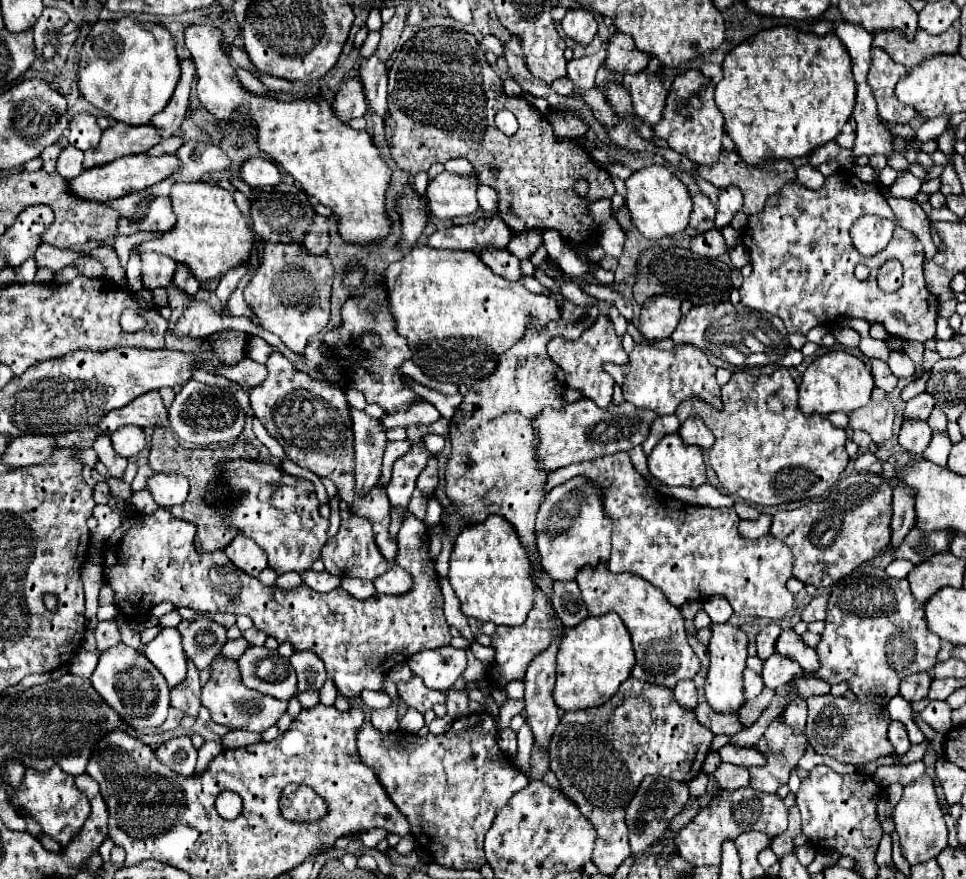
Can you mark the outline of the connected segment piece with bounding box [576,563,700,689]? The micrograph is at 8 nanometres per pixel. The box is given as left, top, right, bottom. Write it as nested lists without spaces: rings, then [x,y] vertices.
[[[598,563],[594,571],[578,571],[576,581],[590,615],[616,611],[626,623],[636,653],[632,677],[674,689],[680,679],[692,679],[700,671],[700,661],[686,641],[682,613],[678,607],[666,601],[664,593],[658,591],[658,587],[650,585],[634,573],[612,573],[604,563]]]

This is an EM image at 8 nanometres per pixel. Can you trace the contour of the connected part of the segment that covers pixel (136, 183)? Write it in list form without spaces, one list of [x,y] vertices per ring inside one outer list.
[[[138,153],[134,157],[120,157],[118,161],[112,161],[110,165],[102,165],[102,167],[94,167],[94,169],[86,169],[84,173],[80,173],[76,179],[70,179],[70,189],[74,195],[82,197],[82,199],[90,199],[90,201],[112,201],[112,199],[120,199],[132,191],[140,191],[140,189],[148,189],[150,185],[156,185],[160,181],[164,181],[166,177],[170,177],[172,173],[180,171],[182,161],[176,155],[146,155],[146,153]]]

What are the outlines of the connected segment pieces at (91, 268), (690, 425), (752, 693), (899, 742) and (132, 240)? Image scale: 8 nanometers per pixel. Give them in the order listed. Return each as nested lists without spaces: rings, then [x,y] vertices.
[[[80,257],[78,261],[76,261],[76,269],[82,273],[82,275],[86,275],[86,277],[92,277],[92,279],[102,279],[104,277],[104,265],[98,261],[98,259],[94,259],[94,257]]]
[[[690,417],[682,423],[680,431],[682,441],[686,441],[688,445],[698,445],[702,449],[710,449],[714,445],[714,435],[712,431],[704,425],[704,421],[700,417]]]
[[[744,669],[744,705],[750,698],[757,697],[764,688],[762,677],[753,670]]]
[[[892,721],[888,727],[888,739],[894,745],[898,755],[904,755],[910,749],[910,739],[906,733],[906,727],[900,721]]]
[[[138,231],[128,236],[116,235],[114,240],[114,249],[116,250],[123,270],[126,270],[127,262],[129,259],[129,252],[132,246],[138,245],[144,241],[156,239],[162,235],[163,233],[153,231]]]

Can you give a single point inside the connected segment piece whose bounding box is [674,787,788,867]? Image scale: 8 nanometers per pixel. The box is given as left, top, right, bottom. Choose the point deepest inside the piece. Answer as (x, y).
(733, 812)

